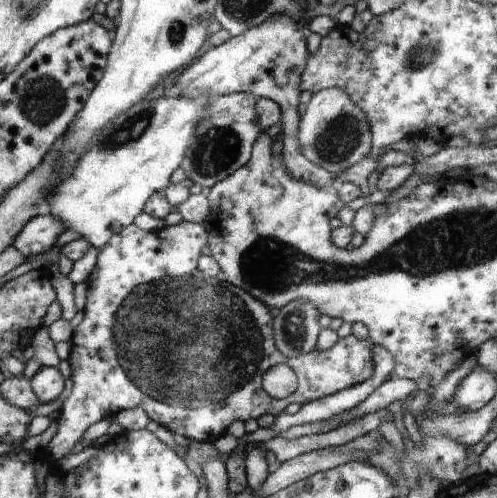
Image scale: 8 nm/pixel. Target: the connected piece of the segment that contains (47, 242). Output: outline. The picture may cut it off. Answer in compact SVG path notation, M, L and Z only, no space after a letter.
M48 214L38 215L31 218L16 235L12 246L22 254L22 256L35 257L44 253L50 248L54 248L56 238L64 232L64 224Z

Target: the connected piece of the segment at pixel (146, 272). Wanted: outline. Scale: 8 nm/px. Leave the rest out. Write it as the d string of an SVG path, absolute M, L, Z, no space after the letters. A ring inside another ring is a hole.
M182 221L180 224L166 226L160 231L152 232L142 230L140 227L132 224L124 229L120 229L118 234L110 238L103 250L98 252L96 266L94 266L94 270L90 272L90 276L87 280L88 292L83 308L84 317L82 322L76 326L70 340L71 348L68 359L71 366L73 385L71 394L64 400L64 404L62 404L62 408L60 409L60 415L57 416L58 427L56 435L53 436L47 446L48 454L50 454L52 459L57 460L72 453L72 448L82 440L84 432L86 432L92 424L102 419L112 418L121 410L142 408L150 420L162 424L162 426L165 426L174 434L182 434L182 436L196 440L196 442L214 443L215 440L218 440L218 438L228 430L228 426L230 426L234 420L242 420L242 422L245 423L248 422L248 420L258 420L258 418L264 416L264 414L272 414L272 416L275 417L284 413L289 404L297 403L298 405L303 405L313 400L326 398L326 396L336 394L336 392L340 392L340 390L356 386L374 374L374 363L371 352L372 343L368 339L359 340L354 335L336 338L334 346L332 346L330 350L320 350L316 347L314 350L310 350L308 354L300 354L298 358L286 358L281 352L278 352L273 337L273 317L270 315L268 306L256 300L251 294L248 294L240 287L230 284L221 276L207 277L204 276L203 272L200 272L197 262L199 256L202 255L202 248L204 248L206 244L207 232L203 223L196 224ZM282 364L288 366L296 375L297 387L289 397L285 399L275 399L266 394L262 384L262 378L263 374L269 368Z

